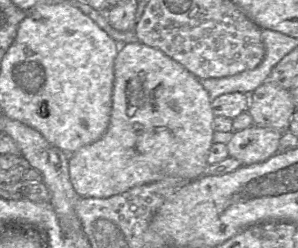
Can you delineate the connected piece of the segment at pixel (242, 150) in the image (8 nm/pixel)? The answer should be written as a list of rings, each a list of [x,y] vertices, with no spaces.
[[[254,124],[240,131],[233,131],[231,140],[226,144],[229,157],[237,159],[243,166],[266,161],[277,153],[281,136],[282,132],[278,130]]]

